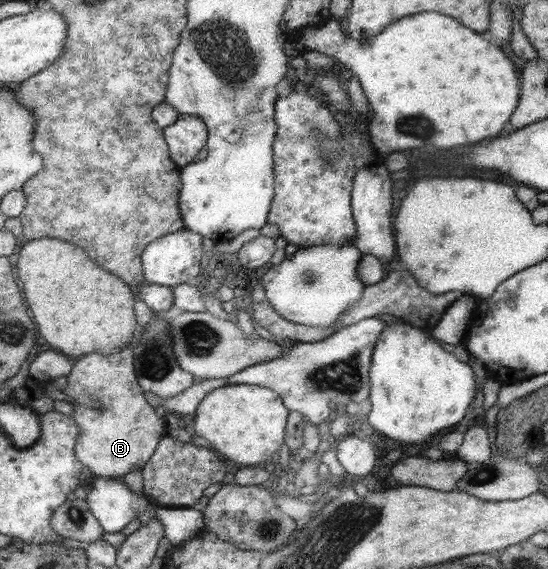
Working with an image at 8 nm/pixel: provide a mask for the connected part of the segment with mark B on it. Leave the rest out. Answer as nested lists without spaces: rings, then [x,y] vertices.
[[[131,343],[116,354],[84,355],[67,377],[68,384],[62,391],[71,398],[69,403],[74,405],[74,411],[70,417],[77,421],[78,429],[81,430],[77,438],[77,460],[93,471],[95,476],[102,478],[123,478],[128,472],[145,469],[161,440],[168,435],[164,420],[156,416],[154,408],[144,398],[143,388],[138,386],[134,344]]]

